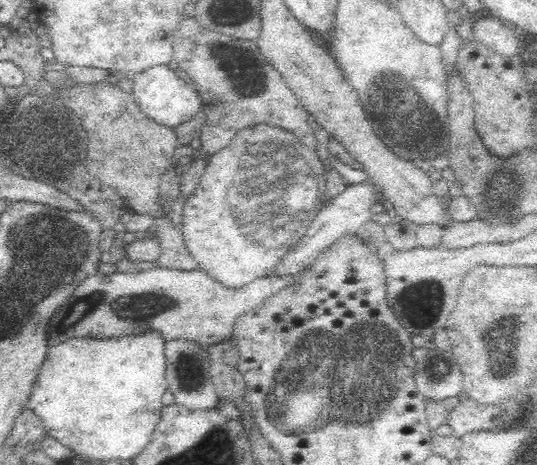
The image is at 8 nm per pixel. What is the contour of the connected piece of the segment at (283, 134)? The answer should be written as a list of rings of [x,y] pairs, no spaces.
[[[251,124],[239,128],[235,136],[227,143],[227,146],[223,146],[221,150],[217,150],[217,152],[213,152],[205,158],[205,168],[203,168],[203,174],[201,174],[199,188],[184,204],[181,231],[188,251],[201,262],[201,266],[213,278],[221,280],[227,286],[243,286],[243,284],[247,284],[257,277],[263,277],[263,274],[267,270],[271,270],[297,242],[295,238],[291,238],[289,244],[265,250],[265,246],[261,246],[259,242],[247,240],[247,236],[243,236],[239,232],[237,220],[231,216],[231,206],[227,204],[227,190],[233,184],[233,176],[239,170],[241,154],[245,152],[247,146],[251,146],[255,142],[265,142],[265,140],[271,140],[271,138],[287,140],[289,130],[267,124]]]

